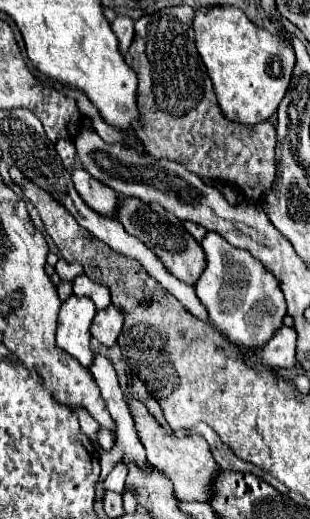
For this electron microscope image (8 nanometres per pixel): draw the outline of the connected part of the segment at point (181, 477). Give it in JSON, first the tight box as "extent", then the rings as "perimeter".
{"extent":[127,398,219,502],"perimeter":[[[127,398],[127,406],[133,416],[137,436],[147,450],[149,464],[157,466],[171,480],[175,498],[179,498],[181,502],[189,502],[189,500],[209,502],[211,492],[207,490],[211,490],[211,480],[219,466],[213,462],[213,456],[209,454],[209,444],[205,442],[205,438],[201,434],[183,434],[183,436],[169,434],[157,424],[157,420],[149,414],[149,410],[135,398]]]}

